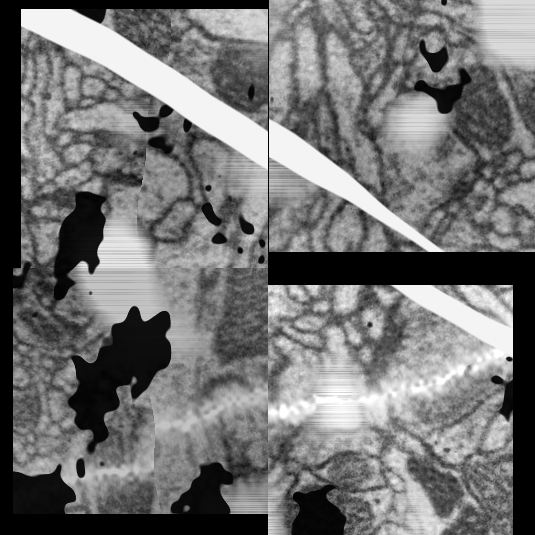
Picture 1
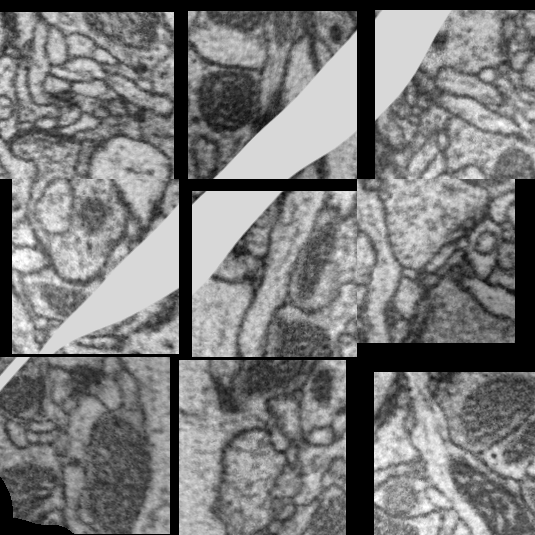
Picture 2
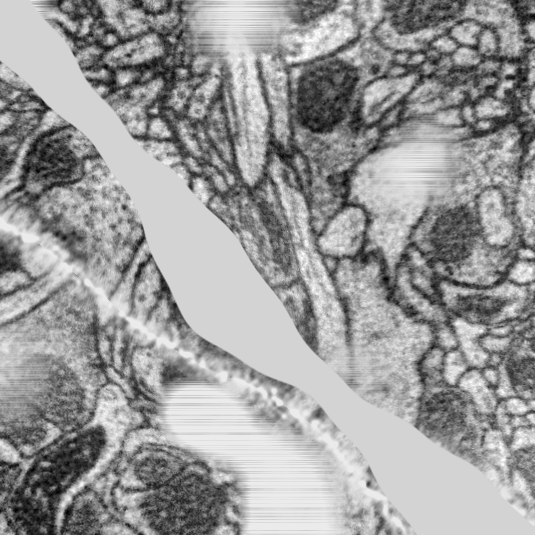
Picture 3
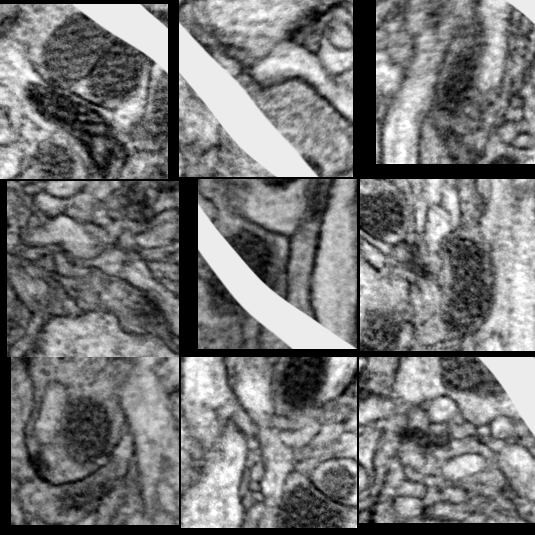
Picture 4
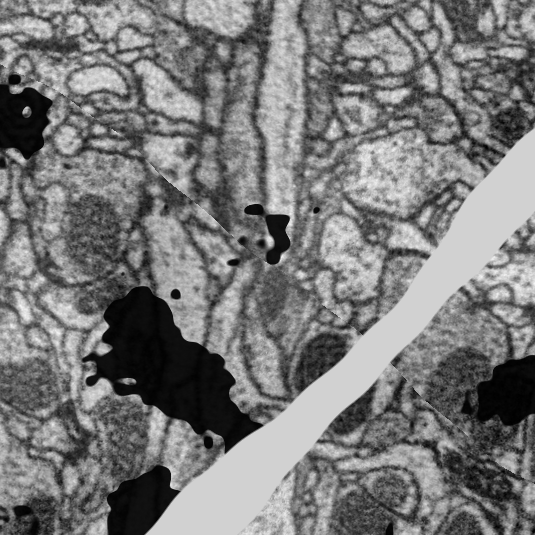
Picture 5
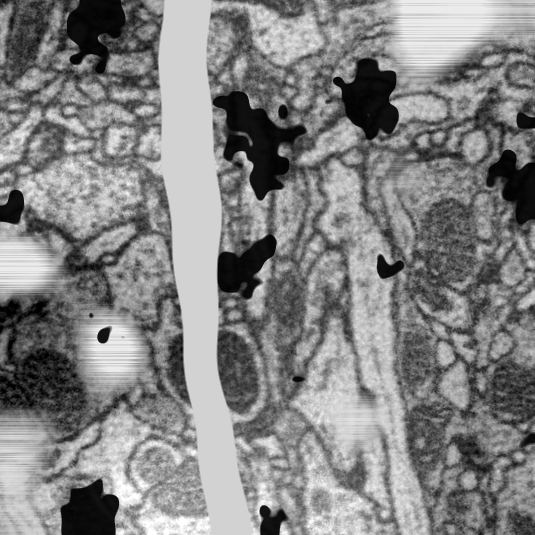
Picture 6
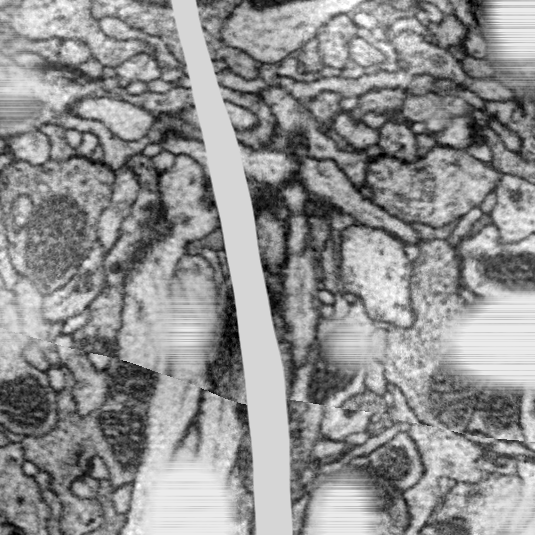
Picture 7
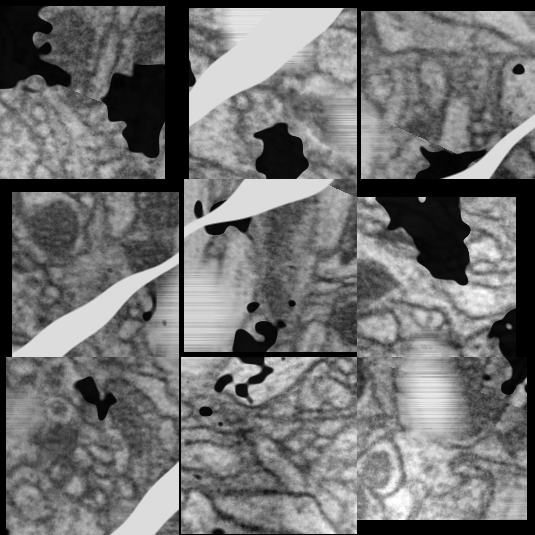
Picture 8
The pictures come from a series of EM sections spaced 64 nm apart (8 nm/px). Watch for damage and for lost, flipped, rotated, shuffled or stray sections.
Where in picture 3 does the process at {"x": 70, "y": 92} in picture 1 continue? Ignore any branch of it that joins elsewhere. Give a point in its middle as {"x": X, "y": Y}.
{"x": 487, "y": 43}

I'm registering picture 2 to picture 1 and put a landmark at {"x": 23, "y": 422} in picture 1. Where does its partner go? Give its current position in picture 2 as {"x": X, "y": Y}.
{"x": 23, "y": 407}

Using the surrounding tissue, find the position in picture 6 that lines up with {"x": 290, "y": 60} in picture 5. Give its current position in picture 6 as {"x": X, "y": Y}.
{"x": 239, "y": 80}

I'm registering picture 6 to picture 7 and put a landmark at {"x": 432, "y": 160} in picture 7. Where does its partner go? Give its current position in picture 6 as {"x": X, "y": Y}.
{"x": 84, "y": 170}

